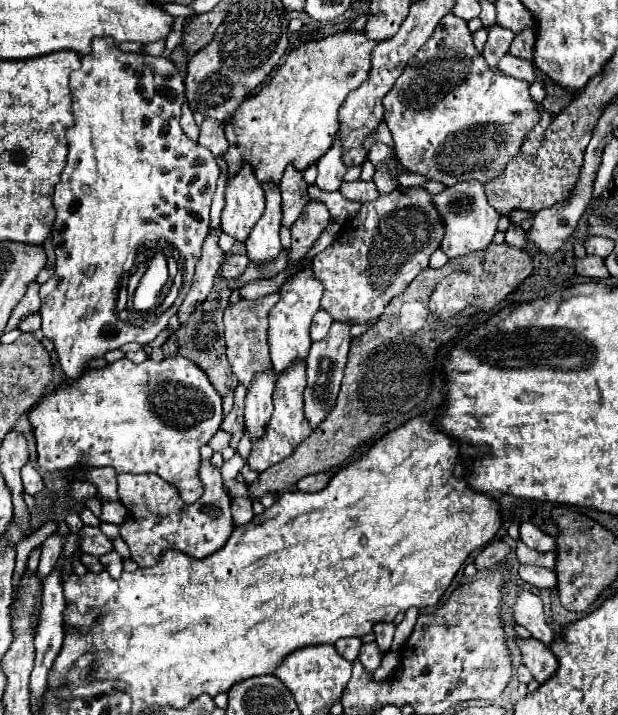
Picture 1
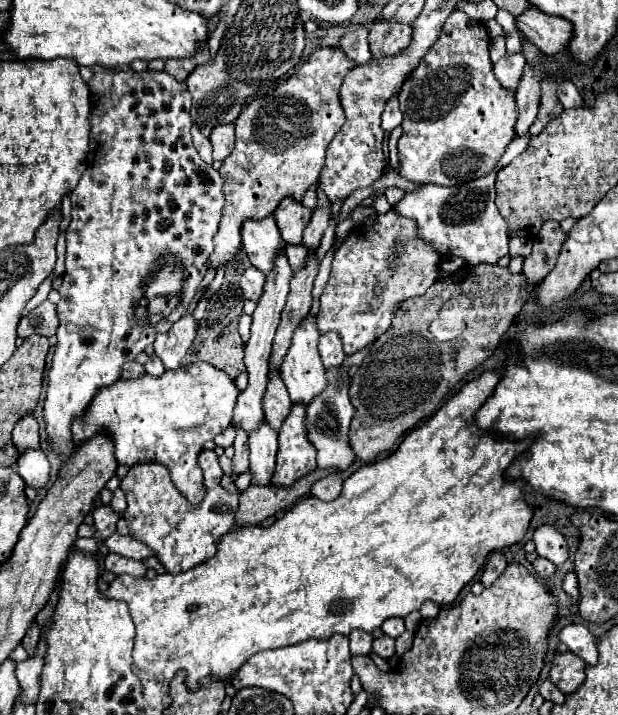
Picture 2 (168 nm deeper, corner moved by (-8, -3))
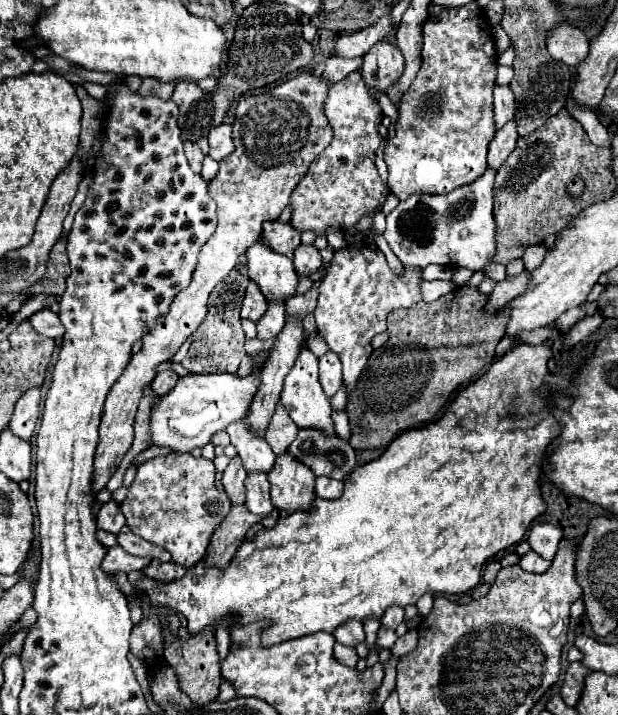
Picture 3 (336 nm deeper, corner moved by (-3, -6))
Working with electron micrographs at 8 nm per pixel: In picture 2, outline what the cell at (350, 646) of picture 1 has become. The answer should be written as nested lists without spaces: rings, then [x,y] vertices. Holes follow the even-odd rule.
[[[353,632],[349,636],[349,648],[351,654],[369,654],[371,652],[371,634],[369,632]]]

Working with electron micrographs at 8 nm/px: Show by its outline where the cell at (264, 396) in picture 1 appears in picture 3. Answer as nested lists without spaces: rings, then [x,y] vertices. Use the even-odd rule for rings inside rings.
[[[248,475],[246,479],[246,509],[250,513],[258,513],[266,517],[274,511],[270,501],[270,485],[266,475]]]

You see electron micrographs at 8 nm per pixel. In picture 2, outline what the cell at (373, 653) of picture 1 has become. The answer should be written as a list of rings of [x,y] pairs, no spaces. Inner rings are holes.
[[[381,636],[373,640],[373,652],[381,658],[391,658],[395,654],[395,640],[391,640],[389,636]]]

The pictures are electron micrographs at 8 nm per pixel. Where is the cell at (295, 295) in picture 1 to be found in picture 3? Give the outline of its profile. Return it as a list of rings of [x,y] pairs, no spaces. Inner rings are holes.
[[[304,349],[294,367],[290,369],[290,373],[284,379],[284,389],[282,389],[282,397],[280,397],[282,405],[286,407],[286,411],[290,413],[292,421],[300,427],[300,429],[316,429],[320,431],[324,437],[334,437],[334,421],[332,421],[332,407],[330,401],[326,399],[322,385],[318,381],[318,359],[314,357],[314,353],[310,349]]]

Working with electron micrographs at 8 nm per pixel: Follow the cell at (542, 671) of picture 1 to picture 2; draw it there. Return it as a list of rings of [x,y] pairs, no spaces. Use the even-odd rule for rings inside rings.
[[[555,654],[549,670],[549,680],[563,692],[571,694],[571,690],[577,690],[579,684],[585,678],[585,662],[579,660],[575,654]]]

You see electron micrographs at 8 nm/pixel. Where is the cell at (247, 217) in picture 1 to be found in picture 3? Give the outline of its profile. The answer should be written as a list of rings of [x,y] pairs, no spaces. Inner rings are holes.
[[[254,243],[248,251],[248,275],[260,287],[266,301],[288,301],[296,295],[298,275],[290,259],[274,255],[270,247]]]

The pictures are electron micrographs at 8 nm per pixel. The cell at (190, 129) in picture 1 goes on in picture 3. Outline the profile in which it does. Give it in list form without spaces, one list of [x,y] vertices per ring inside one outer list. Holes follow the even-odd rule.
[[[184,143],[184,151],[186,151],[186,157],[188,157],[188,163],[192,167],[194,173],[200,173],[202,169],[202,159],[204,159],[204,153],[200,151],[200,147],[196,143]]]

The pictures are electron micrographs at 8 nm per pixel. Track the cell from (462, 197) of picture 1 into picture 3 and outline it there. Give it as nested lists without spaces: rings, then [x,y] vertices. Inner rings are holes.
[[[486,171],[474,183],[458,187],[446,195],[414,195],[398,203],[398,207],[386,217],[384,239],[402,265],[420,271],[432,263],[444,267],[466,267],[470,271],[480,271],[490,265],[496,233],[492,215],[494,175],[496,171]]]

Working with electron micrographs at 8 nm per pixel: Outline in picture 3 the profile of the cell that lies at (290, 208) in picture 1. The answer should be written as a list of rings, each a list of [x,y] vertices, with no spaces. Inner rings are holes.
[[[270,221],[270,223],[262,225],[260,241],[266,243],[272,251],[292,259],[294,257],[294,249],[300,245],[300,233],[294,231],[288,223]]]

